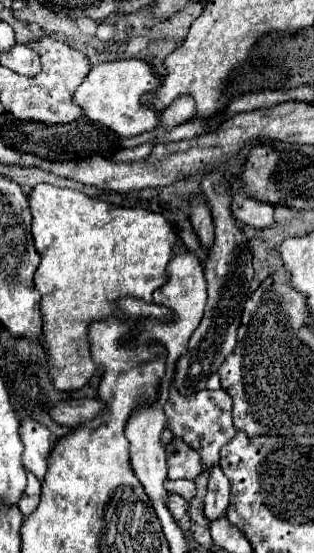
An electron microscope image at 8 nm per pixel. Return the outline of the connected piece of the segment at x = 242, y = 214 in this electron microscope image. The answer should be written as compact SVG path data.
M236 193L232 199L232 213L240 223L250 225L254 229L268 229L274 225L274 217L272 217L274 207L272 205L252 201L250 197L244 197L240 193Z

